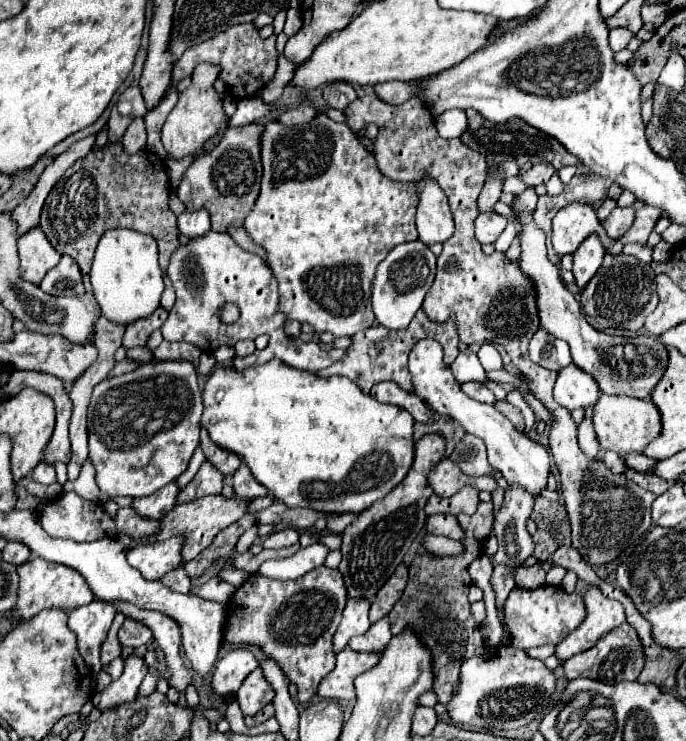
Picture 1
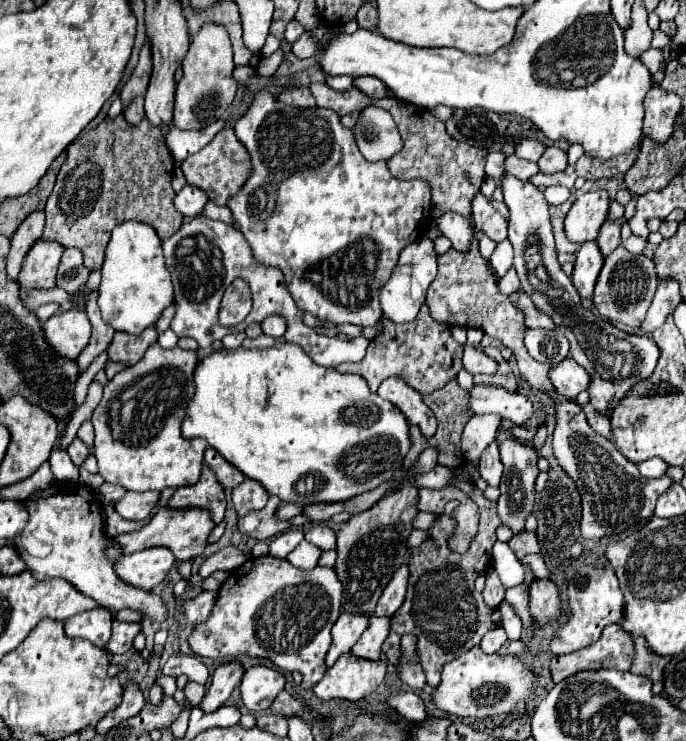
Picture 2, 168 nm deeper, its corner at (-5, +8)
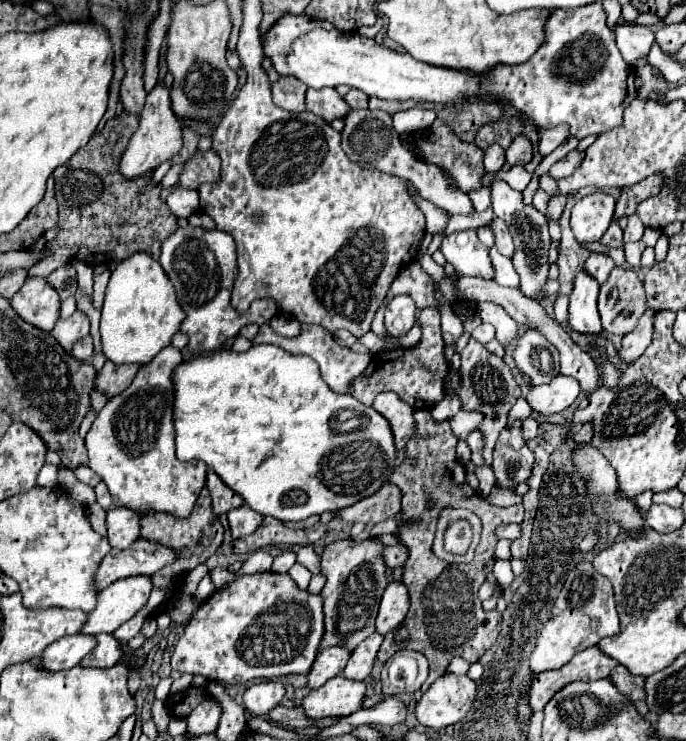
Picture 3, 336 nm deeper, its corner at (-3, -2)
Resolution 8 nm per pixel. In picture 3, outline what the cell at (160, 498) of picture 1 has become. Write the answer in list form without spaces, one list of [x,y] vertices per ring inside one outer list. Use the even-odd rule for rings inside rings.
[[[111,508],[107,512],[107,528],[109,528],[109,544],[113,548],[129,548],[139,538],[139,520],[141,514],[129,508]]]

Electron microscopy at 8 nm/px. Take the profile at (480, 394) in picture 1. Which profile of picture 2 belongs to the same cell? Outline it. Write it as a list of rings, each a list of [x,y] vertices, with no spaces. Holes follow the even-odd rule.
[[[473,386],[469,396],[469,410],[473,416],[479,414],[499,414],[513,420],[515,424],[525,424],[533,416],[533,404],[521,394],[509,394],[499,386]]]

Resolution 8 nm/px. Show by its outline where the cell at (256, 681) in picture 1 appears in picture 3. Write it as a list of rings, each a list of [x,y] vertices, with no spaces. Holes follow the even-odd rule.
[[[279,680],[259,682],[245,690],[243,706],[251,716],[267,716],[283,698],[285,688]]]

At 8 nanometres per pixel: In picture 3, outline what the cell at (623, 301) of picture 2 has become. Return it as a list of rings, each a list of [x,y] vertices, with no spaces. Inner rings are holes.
[[[615,266],[607,282],[601,284],[601,290],[599,290],[599,316],[603,322],[603,330],[613,336],[625,336],[637,326],[637,320],[643,316],[645,310],[647,310],[647,294],[635,270]]]

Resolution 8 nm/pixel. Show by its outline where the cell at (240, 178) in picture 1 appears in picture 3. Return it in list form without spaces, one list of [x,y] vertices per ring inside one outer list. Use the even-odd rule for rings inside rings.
[[[215,150],[205,154],[193,154],[187,162],[185,172],[179,178],[179,184],[187,190],[197,190],[201,184],[215,184],[219,182],[221,172],[221,158]]]

